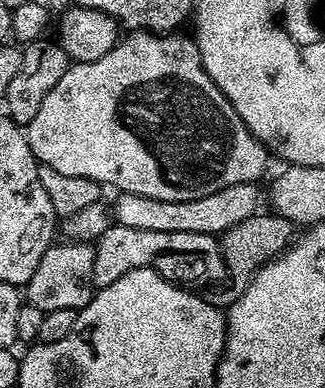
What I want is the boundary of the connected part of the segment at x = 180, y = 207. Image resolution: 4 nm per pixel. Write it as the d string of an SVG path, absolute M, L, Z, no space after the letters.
M253 182L232 184L228 188L220 188L220 192L212 192L212 196L200 196L196 200L152 200L152 196L136 196L135 194L119 193L118 199L112 202L112 218L117 225L128 228L148 228L148 232L200 232L220 236L228 228L240 224L240 220L248 220L253 214L259 213L264 206L264 194Z

